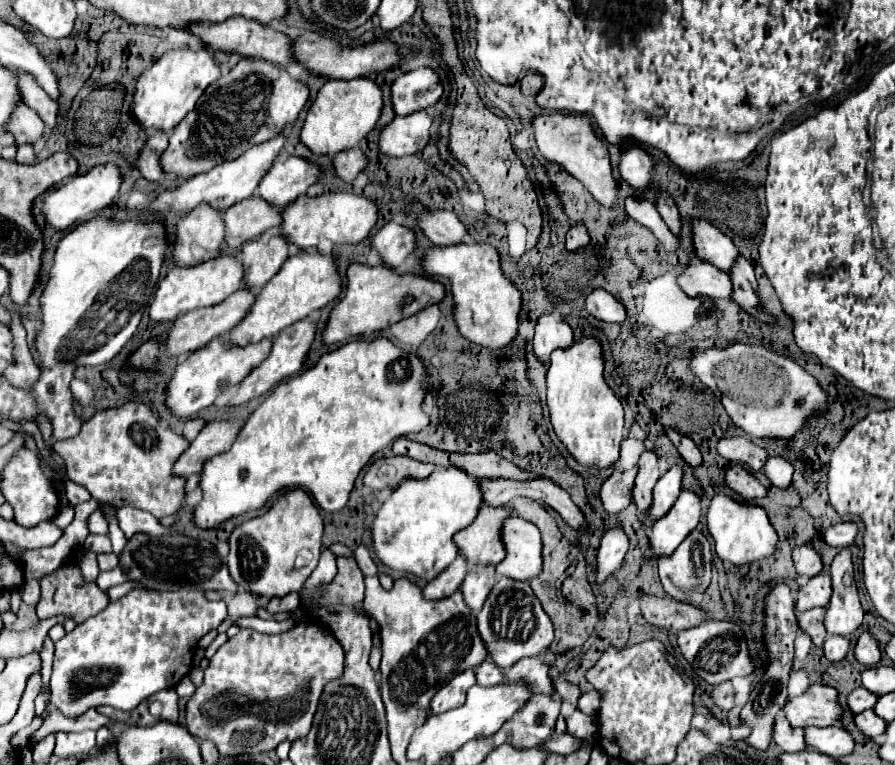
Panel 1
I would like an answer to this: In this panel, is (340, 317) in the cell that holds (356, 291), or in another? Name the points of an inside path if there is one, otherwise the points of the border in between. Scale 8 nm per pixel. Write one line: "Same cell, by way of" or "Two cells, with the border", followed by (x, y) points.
Same cell, by way of (344, 303)

